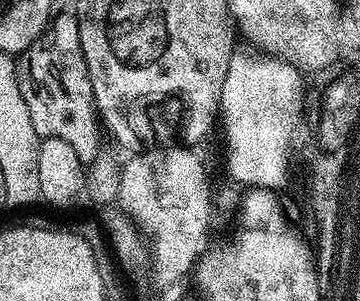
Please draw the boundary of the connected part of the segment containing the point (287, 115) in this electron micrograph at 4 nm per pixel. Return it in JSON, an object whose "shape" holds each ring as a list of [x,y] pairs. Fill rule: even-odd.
{"shape":[[[234,53],[231,57],[231,65],[227,69],[227,81],[223,81],[221,90],[221,109],[219,112],[219,127],[225,130],[225,163],[229,166],[229,173],[237,183],[242,183],[242,188],[268,187],[270,189],[280,188],[280,183],[285,179],[285,170],[289,167],[289,142],[293,139],[293,114],[297,111],[297,98],[301,91],[297,88],[298,70],[286,63],[284,59],[278,59],[264,53],[252,53],[253,55],[241,55]]]}

